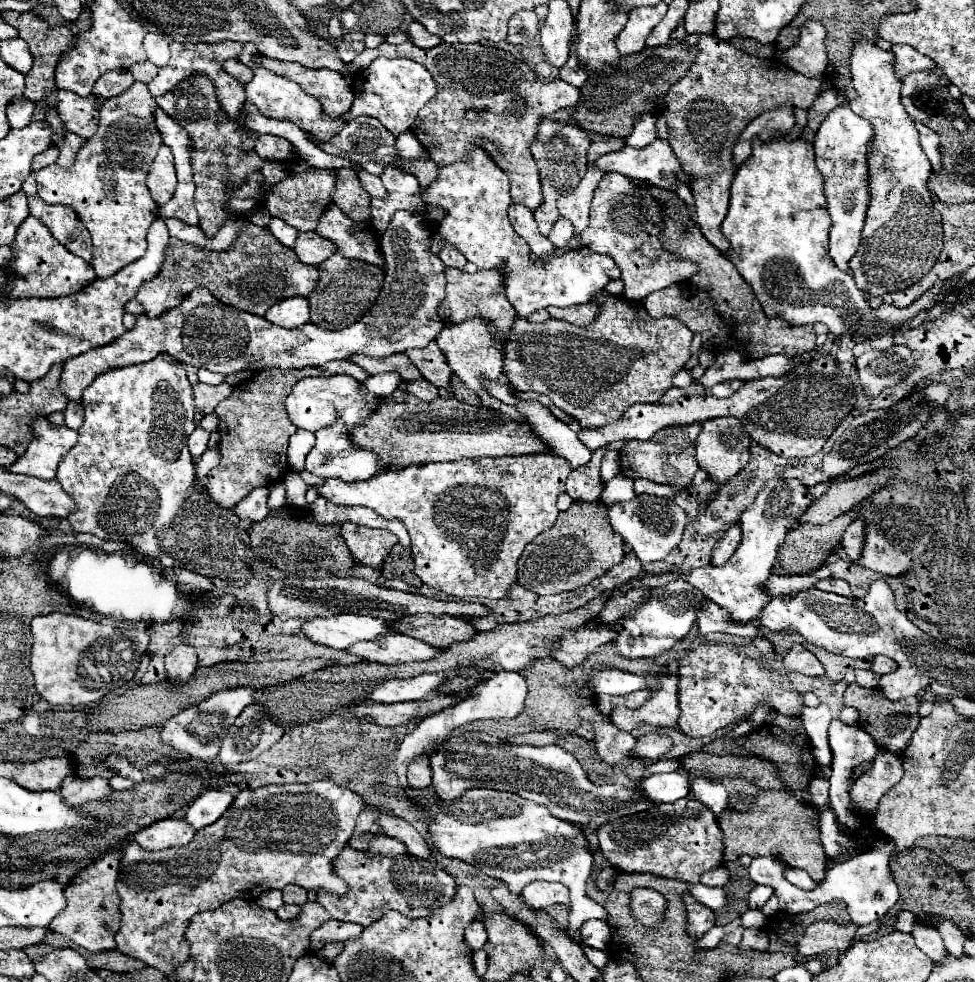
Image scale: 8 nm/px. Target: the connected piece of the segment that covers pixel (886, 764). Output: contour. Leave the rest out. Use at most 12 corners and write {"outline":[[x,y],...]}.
{"outline":[[879,749],[873,769],[855,781],[851,803],[873,813],[903,777],[901,757]]}

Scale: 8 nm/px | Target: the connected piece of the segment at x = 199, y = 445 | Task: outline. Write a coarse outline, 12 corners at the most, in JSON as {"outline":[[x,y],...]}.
{"outline":[[203,429],[191,433],[187,445],[193,461],[207,449],[209,433]]}

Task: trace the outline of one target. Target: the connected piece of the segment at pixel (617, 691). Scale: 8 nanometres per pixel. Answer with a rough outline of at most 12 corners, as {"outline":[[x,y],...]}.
{"outline":[[615,667],[595,673],[589,687],[595,693],[625,695],[649,689],[644,677]]}

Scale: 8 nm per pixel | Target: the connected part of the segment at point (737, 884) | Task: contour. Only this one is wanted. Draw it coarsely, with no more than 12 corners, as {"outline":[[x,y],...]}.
{"outline":[[739,859],[725,863],[729,905],[715,913],[717,925],[749,911],[747,867]]}

